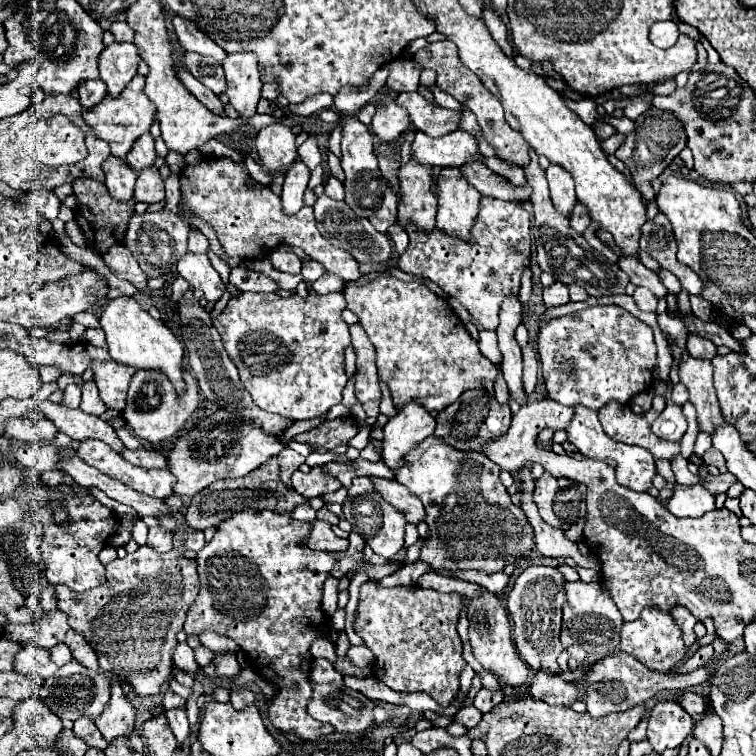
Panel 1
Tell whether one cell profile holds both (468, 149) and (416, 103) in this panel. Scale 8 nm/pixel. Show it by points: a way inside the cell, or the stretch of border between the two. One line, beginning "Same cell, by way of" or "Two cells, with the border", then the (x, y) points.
Two cells, with the border (419, 131), (432, 138), (441, 138), (443, 135), (451, 134), (460, 129)

